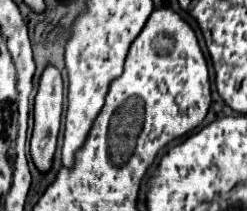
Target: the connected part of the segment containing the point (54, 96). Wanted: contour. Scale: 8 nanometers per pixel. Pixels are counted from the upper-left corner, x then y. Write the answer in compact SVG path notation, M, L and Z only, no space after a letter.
M52 65L40 77L38 95L34 101L34 133L32 133L32 161L40 173L52 169L56 141L62 119L62 77Z

